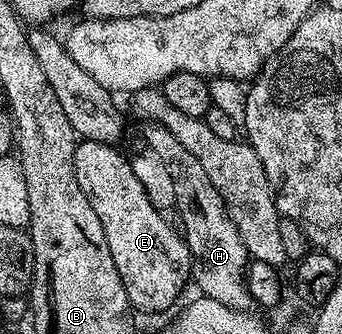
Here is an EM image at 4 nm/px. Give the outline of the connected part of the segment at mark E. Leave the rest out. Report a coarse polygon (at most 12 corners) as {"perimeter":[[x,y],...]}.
{"perimeter":[[81,139],[78,186],[135,311],[164,312],[190,250],[129,157]]}

